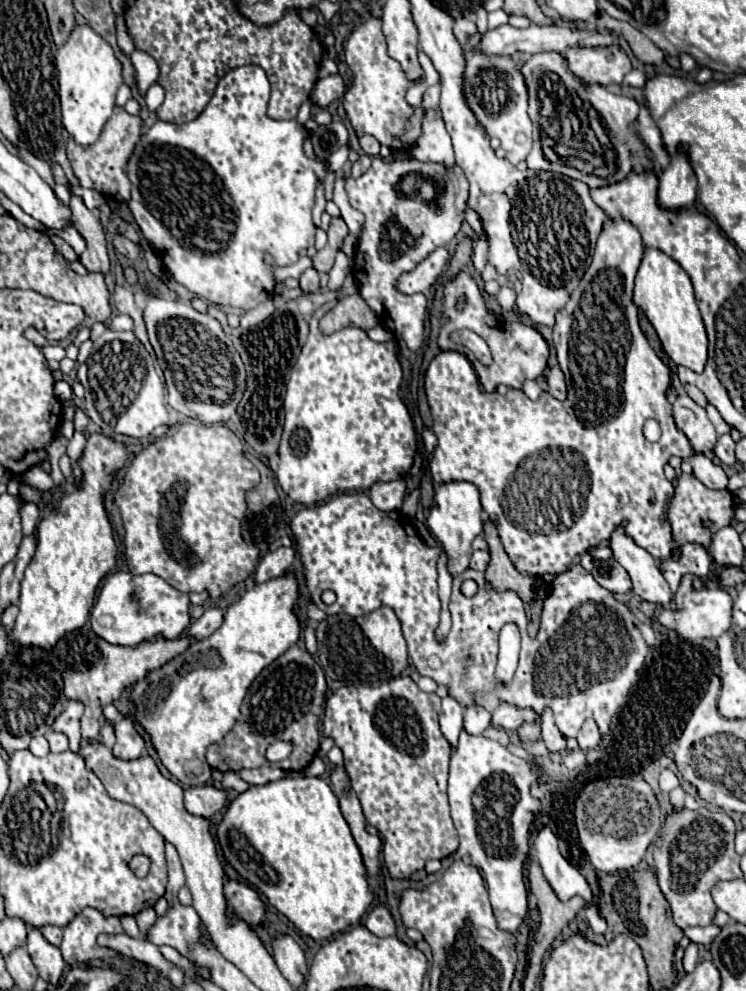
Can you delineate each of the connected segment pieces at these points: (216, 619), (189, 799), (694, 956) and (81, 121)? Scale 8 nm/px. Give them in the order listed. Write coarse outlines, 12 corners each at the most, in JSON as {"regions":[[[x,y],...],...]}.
{"regions":[[[211,607],[187,629],[197,641],[223,623],[225,609]],[[185,789],[185,809],[211,817],[229,803],[227,789]],[[689,943],[683,955],[683,967],[687,973],[699,963],[699,951],[695,943]],[[89,27],[57,51],[63,127],[93,145],[121,65]]]}

